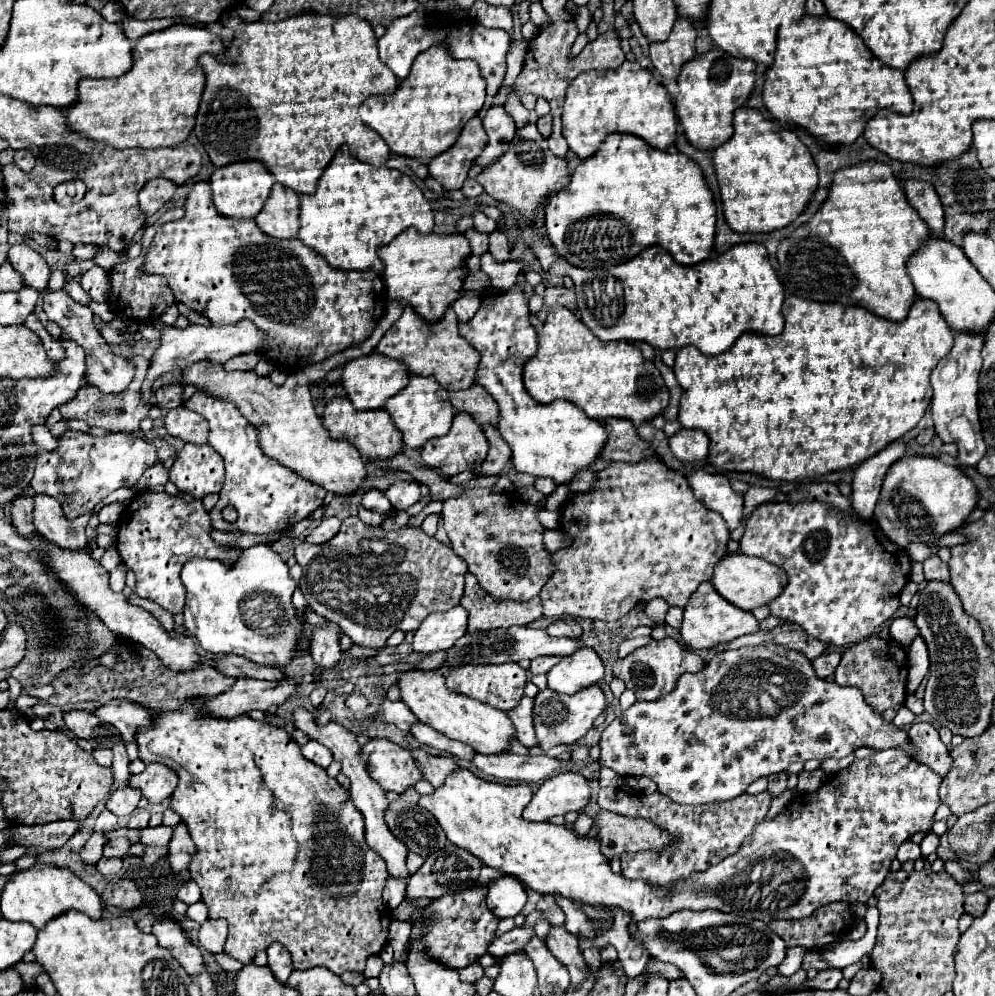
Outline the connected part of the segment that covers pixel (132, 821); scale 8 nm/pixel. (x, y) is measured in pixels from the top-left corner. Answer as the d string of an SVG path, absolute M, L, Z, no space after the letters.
M137 811L129 817L127 821L127 827L129 829L145 829L147 827L147 821L149 821L149 811Z

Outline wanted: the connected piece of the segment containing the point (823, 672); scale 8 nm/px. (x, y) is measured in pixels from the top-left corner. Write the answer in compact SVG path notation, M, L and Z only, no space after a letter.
M829 651L829 653L823 653L821 657L813 659L813 667L821 679L829 679L829 677L833 677L839 661L841 661L841 655L835 651Z

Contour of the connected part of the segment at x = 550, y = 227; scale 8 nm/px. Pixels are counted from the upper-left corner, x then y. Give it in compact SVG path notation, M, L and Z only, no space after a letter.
M613 133L603 151L581 161L571 183L553 195L545 207L545 229L557 255L575 267L595 269L625 263L651 245L667 249L681 265L705 261L715 243L715 203L701 167L683 153L651 149L641 137Z

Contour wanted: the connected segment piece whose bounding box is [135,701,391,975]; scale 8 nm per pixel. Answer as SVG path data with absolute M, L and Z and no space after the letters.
M187 701L179 711L161 713L159 719L155 721L155 725L153 725L153 727L145 727L145 729L139 729L139 733L137 733L135 739L137 739L137 745L141 747L141 749L139 749L139 759L146 765L150 763L161 763L177 772L178 784L175 791L173 791L173 795L171 795L171 809L173 809L175 813L181 815L183 823L185 823L187 829L189 829L189 835L193 837L193 841L195 841L195 845L197 845L197 853L193 855L193 861L191 861L191 865L189 865L189 873L191 873L191 879L195 879L195 883L197 883L199 889L201 889L203 903L205 903L207 909L209 909L209 917L211 917L211 919L225 919L225 921L229 923L229 937L227 937L227 943L225 943L225 953L229 953L231 957L235 957L235 959L241 961L241 963L251 963L257 951L263 951L263 949L269 947L269 943L275 943L275 941L277 941L277 943L285 945L285 947L291 951L295 969L311 969L311 967L319 967L319 965L321 965L321 967L327 967L329 971L333 971L335 975L341 975L341 973L345 973L345 971L357 971L357 973L363 973L363 971L365 971L365 961L367 961L371 955L379 955L379 953L383 951L385 943L387 943L387 933L389 933L389 925L391 925L391 913L389 913L387 905L385 905L383 899L381 899L381 891L383 891L383 887L385 887L385 881L387 881L387 877L389 877L389 873L387 873L387 869L385 869L385 861L383 861L375 851L371 851L369 845L365 843L363 817L361 817L359 809L355 809L355 805L351 803L349 791L345 791L345 789L337 783L337 779L329 777L329 775L325 773L323 767L317 767L315 763L307 761L307 759L301 755L301 747L287 735L285 729L273 727L273 725L269 725L269 723L265 723L265 721L255 721L255 719L251 719L251 717L247 717L247 715L235 717L235 719L231 719L231 721L229 721L229 719L215 719L215 717L197 717L197 711L199 711L201 703L203 703L203 701Z

